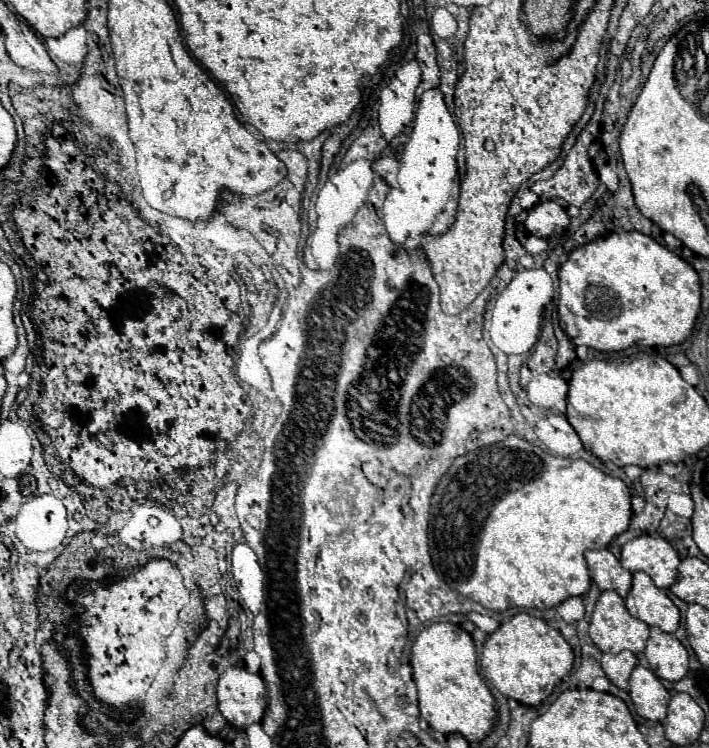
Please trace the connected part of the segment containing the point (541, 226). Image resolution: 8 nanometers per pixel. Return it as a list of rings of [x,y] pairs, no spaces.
[[[542,200],[530,208],[524,220],[524,226],[532,236],[552,238],[562,234],[568,222],[570,222],[570,216],[556,200]]]

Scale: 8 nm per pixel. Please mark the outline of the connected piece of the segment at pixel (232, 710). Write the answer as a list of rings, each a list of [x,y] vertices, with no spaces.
[[[228,666],[218,680],[218,708],[234,728],[260,722],[266,712],[266,684],[244,666]]]

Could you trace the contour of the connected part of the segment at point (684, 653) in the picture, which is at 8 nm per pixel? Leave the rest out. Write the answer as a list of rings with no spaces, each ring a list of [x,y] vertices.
[[[650,626],[644,656],[662,680],[678,682],[688,670],[688,650],[672,634],[662,632],[658,626]]]

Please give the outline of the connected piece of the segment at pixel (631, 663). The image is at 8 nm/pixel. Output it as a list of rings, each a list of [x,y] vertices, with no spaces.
[[[624,650],[618,654],[602,654],[602,670],[606,672],[606,676],[622,690],[628,690],[628,680],[630,680],[630,672],[634,670],[634,666],[638,664],[636,654]]]

